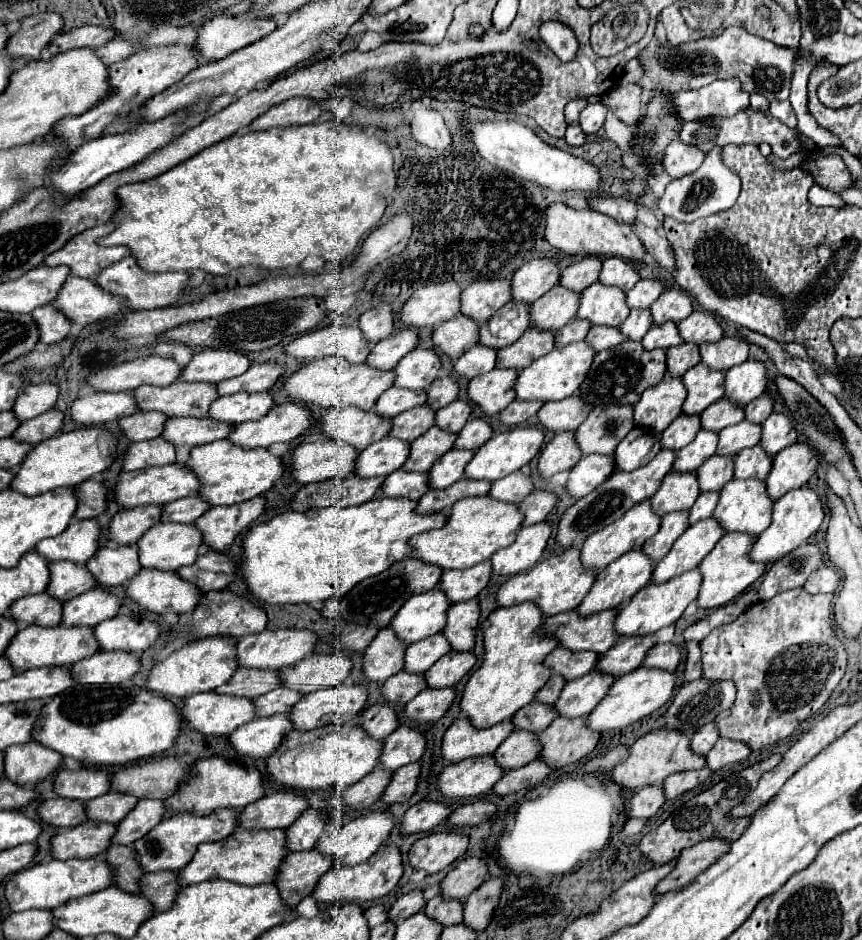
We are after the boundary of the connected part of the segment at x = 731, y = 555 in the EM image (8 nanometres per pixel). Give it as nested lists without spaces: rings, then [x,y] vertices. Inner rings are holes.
[[[731,533],[731,537],[723,535],[721,541],[713,547],[713,551],[701,561],[701,565],[697,569],[703,575],[703,579],[701,579],[701,591],[699,591],[699,595],[695,599],[697,605],[699,605],[699,609],[717,609],[717,607],[729,603],[731,599],[735,599],[737,595],[741,595],[749,585],[753,585],[763,575],[765,565],[759,565],[755,561],[747,561],[747,549],[751,549],[751,541],[755,541],[755,539],[743,537],[743,533]]]

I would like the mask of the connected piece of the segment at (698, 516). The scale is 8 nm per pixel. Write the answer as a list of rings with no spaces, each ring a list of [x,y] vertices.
[[[701,493],[699,497],[697,497],[697,501],[695,501],[695,505],[689,509],[689,525],[693,525],[693,523],[697,523],[697,521],[701,521],[701,519],[707,519],[707,517],[711,517],[711,513],[713,513],[713,509],[715,509],[715,505],[717,505],[717,497],[719,493]]]

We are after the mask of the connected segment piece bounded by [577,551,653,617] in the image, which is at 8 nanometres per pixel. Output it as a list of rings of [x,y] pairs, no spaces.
[[[629,551],[629,553],[621,555],[617,561],[613,561],[611,565],[607,565],[603,571],[597,573],[593,587],[589,589],[589,593],[585,595],[585,599],[577,607],[579,617],[589,617],[593,613],[615,609],[615,607],[627,603],[643,585],[649,583],[651,571],[653,571],[653,561],[647,559],[641,551]]]

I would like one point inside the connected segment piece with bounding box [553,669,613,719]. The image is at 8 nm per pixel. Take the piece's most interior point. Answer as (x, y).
(578, 697)

